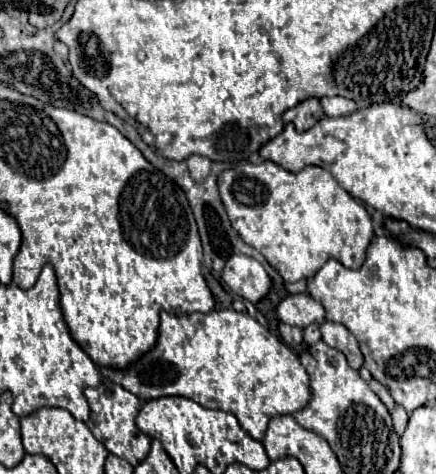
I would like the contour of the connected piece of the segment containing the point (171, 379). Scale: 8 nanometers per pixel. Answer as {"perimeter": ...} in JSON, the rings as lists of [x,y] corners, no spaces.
{"perimeter":[[[235,309],[191,313],[183,317],[175,317],[161,311],[157,345],[139,361],[135,361],[129,369],[101,369],[101,373],[111,381],[123,385],[127,391],[131,391],[143,401],[167,395],[181,395],[197,401],[203,407],[229,411],[237,417],[239,425],[257,441],[263,439],[269,419],[273,419],[275,415],[289,415],[301,411],[301,407],[305,407],[305,403],[309,403],[311,399],[309,375],[299,363],[299,357],[291,353],[289,347],[285,347],[273,333],[269,333],[269,329],[259,325],[251,315],[237,313]]]}

